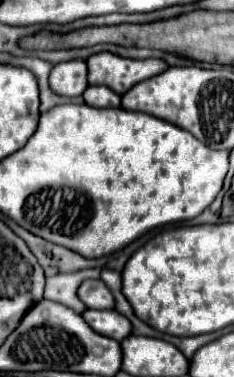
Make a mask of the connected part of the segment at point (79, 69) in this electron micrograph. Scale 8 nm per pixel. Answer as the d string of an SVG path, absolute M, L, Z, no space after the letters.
M68 60L52 68L48 82L52 90L56 90L56 94L72 98L72 96L80 96L86 90L88 86L86 74L88 74L88 68L84 60Z

